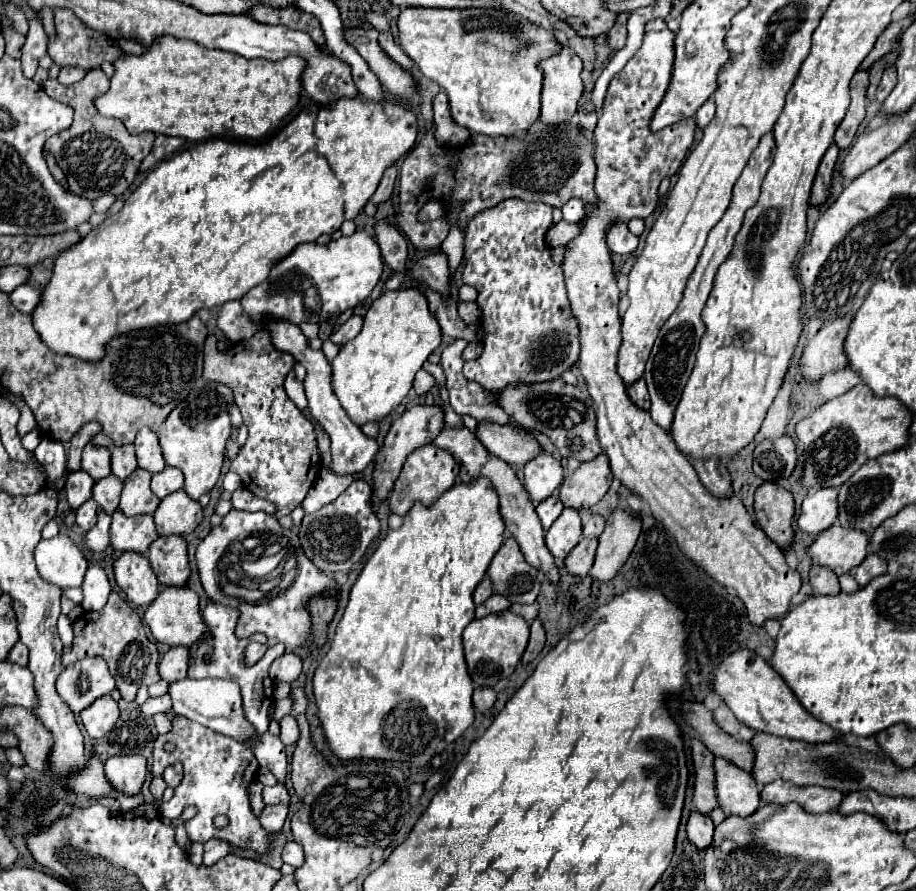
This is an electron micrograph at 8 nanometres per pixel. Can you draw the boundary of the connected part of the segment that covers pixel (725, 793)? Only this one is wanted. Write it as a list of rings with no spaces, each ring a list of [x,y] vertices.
[[[717,757],[715,759],[717,771],[717,797],[723,811],[729,811],[739,817],[753,815],[761,803],[761,789],[757,781],[739,769],[735,763]]]

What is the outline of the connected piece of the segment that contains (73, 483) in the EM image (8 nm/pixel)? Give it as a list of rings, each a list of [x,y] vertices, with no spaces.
[[[85,471],[69,473],[67,483],[65,483],[65,495],[67,495],[67,501],[73,511],[79,509],[91,497],[93,485],[95,485],[95,481]]]

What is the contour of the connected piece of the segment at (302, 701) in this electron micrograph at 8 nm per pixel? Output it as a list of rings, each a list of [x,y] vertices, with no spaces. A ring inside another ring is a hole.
[[[293,688],[291,695],[293,695],[293,699],[295,699],[295,707],[293,707],[291,715],[293,715],[293,717],[305,715],[305,711],[307,711],[307,697],[305,697],[303,688]]]

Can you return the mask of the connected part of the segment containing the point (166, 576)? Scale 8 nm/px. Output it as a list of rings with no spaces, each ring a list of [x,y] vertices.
[[[159,537],[147,553],[153,573],[163,587],[185,587],[191,575],[187,545],[183,537]]]

